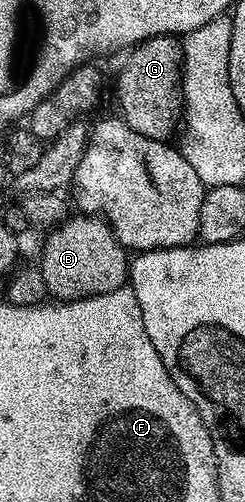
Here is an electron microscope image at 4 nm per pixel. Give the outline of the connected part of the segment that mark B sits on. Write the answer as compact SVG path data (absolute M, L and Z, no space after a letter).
M83 212L77 215L77 218L73 216L64 218L59 225L47 231L48 239L44 242L44 255L38 259L42 280L46 280L49 295L62 302L73 302L76 298L89 298L106 292L114 292L129 281L130 254L116 239L116 233L112 231L111 226L99 216L89 216Z

